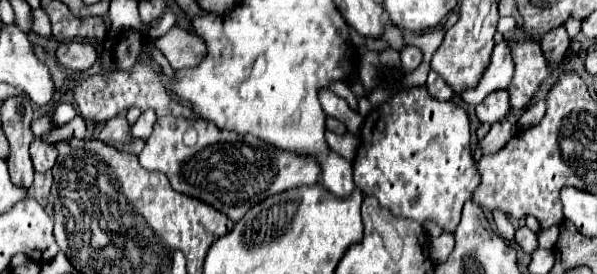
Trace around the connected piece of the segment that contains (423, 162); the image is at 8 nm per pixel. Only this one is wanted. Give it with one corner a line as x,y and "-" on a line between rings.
425,87
399,91
389,101
391,109
383,103
375,113
367,117
367,123
361,131
363,145
353,165
353,181
365,193
373,195
381,207
389,209
395,217
413,219
417,223
435,221
443,231
453,233
459,225
461,209
467,199
471,199
475,187
479,185
479,173
475,169
475,161
471,157
469,147
469,119
463,107
453,101
437,101
433,99

